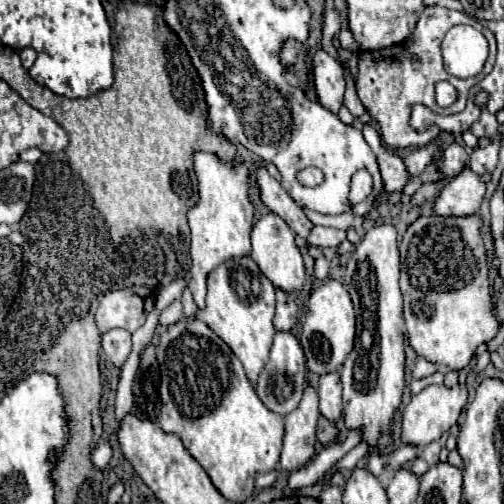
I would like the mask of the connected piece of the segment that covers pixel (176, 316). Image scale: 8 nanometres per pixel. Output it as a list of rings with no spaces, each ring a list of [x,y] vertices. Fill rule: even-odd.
[[[174,300],[168,308],[164,308],[164,310],[160,312],[158,322],[160,322],[162,326],[170,326],[170,324],[176,324],[182,316],[184,316],[184,314],[182,314],[182,304],[180,304],[180,300]]]

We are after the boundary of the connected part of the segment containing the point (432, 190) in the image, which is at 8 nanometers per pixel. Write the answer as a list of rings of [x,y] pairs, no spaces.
[[[424,184],[424,186],[412,196],[412,202],[414,202],[416,206],[420,206],[420,204],[424,204],[424,202],[434,200],[436,194],[438,194],[438,184]]]

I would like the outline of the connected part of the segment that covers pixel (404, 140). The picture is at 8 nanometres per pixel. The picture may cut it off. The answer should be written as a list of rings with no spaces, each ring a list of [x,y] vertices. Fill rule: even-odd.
[[[426,6],[414,32],[410,34],[410,44],[394,44],[392,48],[382,48],[376,52],[368,52],[368,50],[360,50],[356,54],[358,60],[358,68],[354,74],[354,86],[356,86],[356,94],[360,98],[360,102],[364,104],[364,108],[370,112],[370,116],[380,124],[380,132],[382,132],[382,142],[386,148],[402,152],[402,150],[410,150],[410,148],[424,148],[426,144],[430,144],[436,136],[418,136],[418,132],[410,126],[410,112],[414,104],[424,104],[426,108],[430,108],[436,114],[454,114],[454,112],[462,112],[468,100],[468,90],[478,84],[488,72],[492,72],[494,66],[494,58],[496,58],[496,38],[492,36],[492,32],[488,28],[484,28],[474,16],[466,14],[466,12],[456,12],[456,10],[448,10],[448,8],[440,8],[440,6]],[[456,24],[470,24],[474,28],[478,28],[488,44],[490,44],[490,56],[484,64],[484,70],[474,76],[474,78],[466,78],[460,80],[456,76],[450,76],[444,70],[442,64],[442,54],[440,54],[440,42],[444,38],[444,34],[456,26]],[[440,80],[448,80],[456,90],[458,90],[458,100],[448,106],[448,108],[440,108],[434,100],[434,86]]]

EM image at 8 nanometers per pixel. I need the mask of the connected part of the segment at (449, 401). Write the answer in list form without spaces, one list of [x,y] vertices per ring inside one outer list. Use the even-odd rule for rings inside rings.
[[[432,384],[426,386],[420,394],[414,394],[412,400],[406,404],[402,412],[402,442],[412,444],[412,446],[426,446],[442,436],[450,426],[454,426],[460,418],[462,408],[466,406],[468,392],[466,386],[456,386],[456,388],[446,388],[444,384]]]

